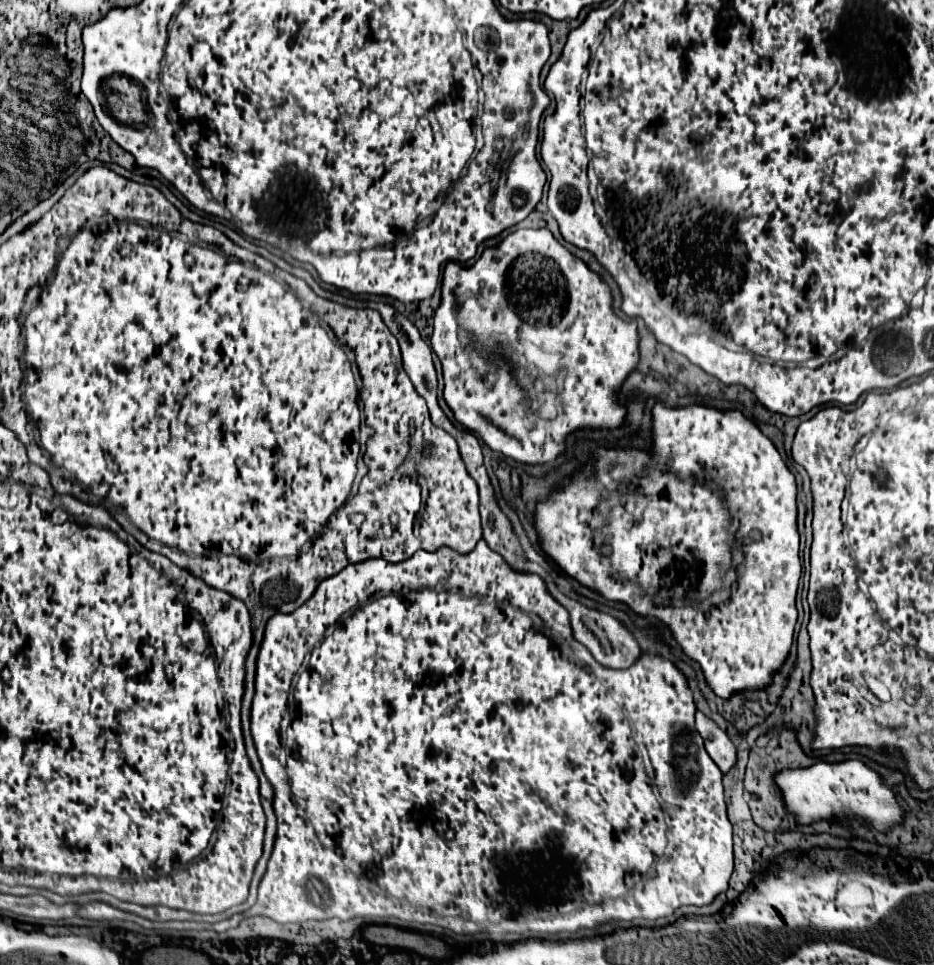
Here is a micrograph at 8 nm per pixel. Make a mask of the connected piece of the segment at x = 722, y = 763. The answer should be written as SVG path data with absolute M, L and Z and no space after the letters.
M702 711L696 713L696 729L704 739L708 755L714 759L714 763L726 773L734 763L736 763L736 747L728 739L728 735Z

